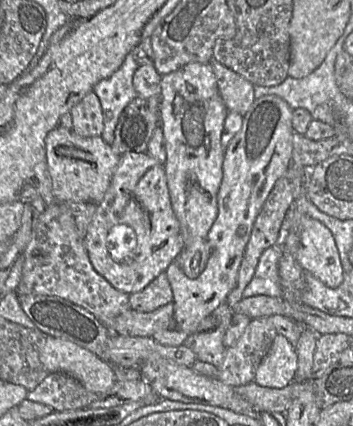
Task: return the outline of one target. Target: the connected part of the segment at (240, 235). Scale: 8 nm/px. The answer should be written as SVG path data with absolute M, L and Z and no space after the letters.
M266 95L255 99L247 113L243 116L242 128L233 137L224 149L223 178L217 195L218 215L208 233L210 256L203 272L195 279L188 278L175 259L165 270L170 283L174 307L174 330L161 330L152 338L165 346L180 346L192 334L197 333L200 323L225 302L228 294L233 290L244 252L249 241L254 222L261 211L267 197L273 189L276 181L287 170L293 151L292 126L293 109L282 98L276 95Z

